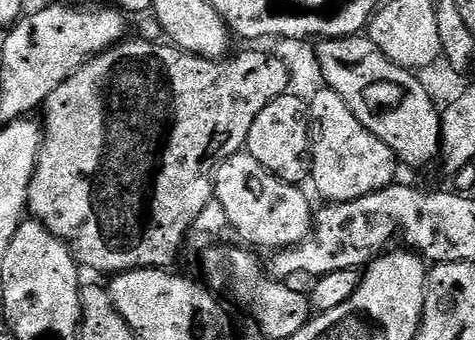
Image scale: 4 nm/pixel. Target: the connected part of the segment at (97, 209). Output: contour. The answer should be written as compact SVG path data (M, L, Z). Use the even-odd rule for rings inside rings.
M132 38L117 43L102 54L96 54L94 58L88 58L77 71L67 76L67 80L63 80L63 84L59 84L59 88L55 88L55 92L51 92L51 96L47 96L43 107L45 122L43 121L41 155L37 157L37 167L29 185L28 213L36 221L42 222L56 238L62 238L69 244L69 251L76 258L78 267L86 271L94 270L97 274L105 274L104 276L123 274L126 270L172 267L189 229L203 218L207 204L214 201L215 171L218 165L246 149L245 141L251 132L251 124L255 124L255 116L259 116L259 112L263 112L263 108L267 108L271 100L286 93L290 82L286 59L267 52L246 48L242 54L234 53L224 60L214 60L189 54L164 41L148 42L145 38Z

